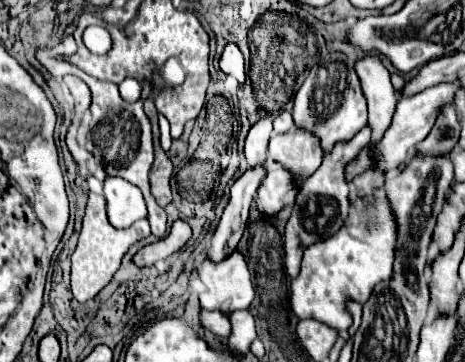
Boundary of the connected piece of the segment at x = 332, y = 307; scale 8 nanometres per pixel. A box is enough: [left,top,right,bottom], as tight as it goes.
[290,190,394,330]

